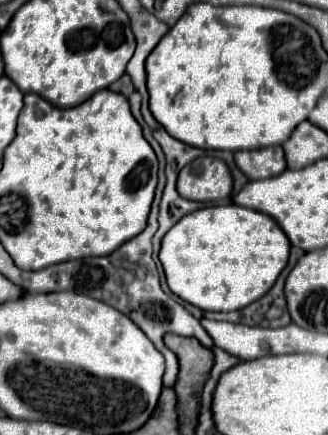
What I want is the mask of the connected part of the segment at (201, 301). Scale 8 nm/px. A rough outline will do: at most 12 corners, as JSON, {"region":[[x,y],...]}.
{"region":[[236,203],[184,215],[160,249],[170,291],[238,311],[290,241]]}

